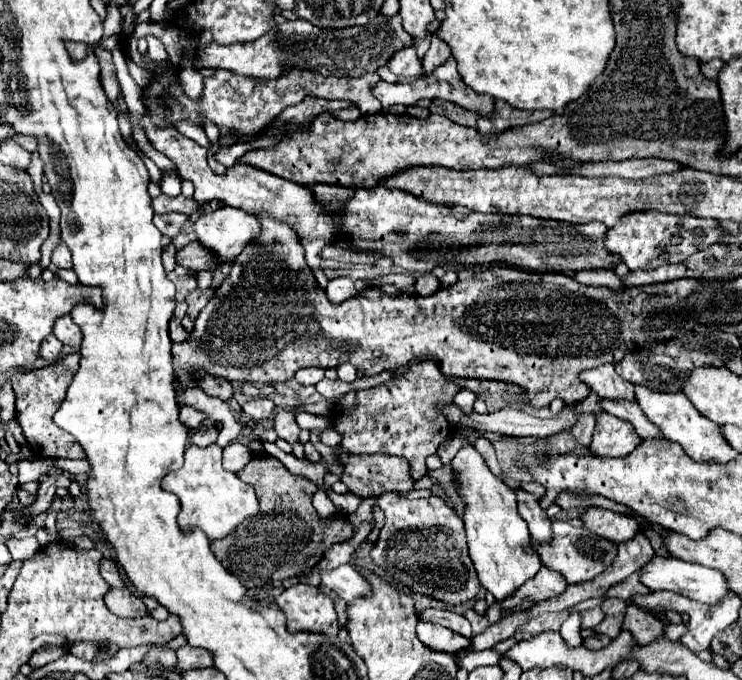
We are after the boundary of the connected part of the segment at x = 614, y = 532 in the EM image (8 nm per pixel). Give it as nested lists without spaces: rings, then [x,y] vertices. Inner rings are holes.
[[[600,507],[586,509],[582,513],[582,519],[586,529],[590,529],[592,533],[598,533],[600,537],[608,537],[614,543],[630,541],[640,533],[640,527],[632,517],[620,515],[608,509],[600,509]]]

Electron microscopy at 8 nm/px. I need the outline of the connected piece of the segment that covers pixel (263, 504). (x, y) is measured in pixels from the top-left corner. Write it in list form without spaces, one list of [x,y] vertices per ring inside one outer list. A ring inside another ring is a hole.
[[[254,457],[244,469],[236,473],[244,483],[250,483],[260,501],[260,513],[244,521],[230,537],[212,543],[216,559],[252,591],[272,583],[272,579],[290,579],[314,569],[330,545],[348,541],[352,537],[350,519],[342,513],[330,515],[326,521],[312,507],[312,493],[316,485],[304,477],[292,475],[274,457]]]

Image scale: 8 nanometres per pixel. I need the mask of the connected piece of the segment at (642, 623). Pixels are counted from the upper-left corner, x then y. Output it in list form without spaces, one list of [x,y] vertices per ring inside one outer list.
[[[632,603],[628,605],[622,629],[634,633],[634,639],[640,645],[648,645],[648,643],[664,637],[664,627],[666,627],[666,623],[660,621],[658,617],[654,617],[650,611],[636,607]]]

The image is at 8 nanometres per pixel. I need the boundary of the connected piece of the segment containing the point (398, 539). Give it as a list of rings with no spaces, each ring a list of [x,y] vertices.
[[[386,491],[376,497],[374,509],[384,513],[384,527],[370,551],[378,567],[388,569],[396,581],[414,593],[428,595],[450,607],[478,599],[482,585],[466,553],[464,521],[442,497],[408,499],[398,491]]]

